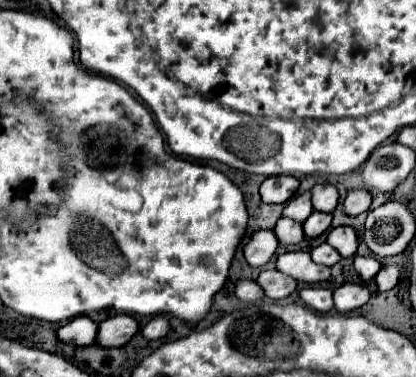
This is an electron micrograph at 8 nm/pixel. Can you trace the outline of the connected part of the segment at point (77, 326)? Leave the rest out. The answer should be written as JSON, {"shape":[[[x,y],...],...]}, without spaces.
{"shape":[[[83,315],[83,317],[75,317],[67,325],[63,325],[57,331],[57,335],[61,341],[71,343],[71,345],[75,345],[75,343],[77,345],[93,345],[97,329],[99,329],[99,325],[91,317]]]}

